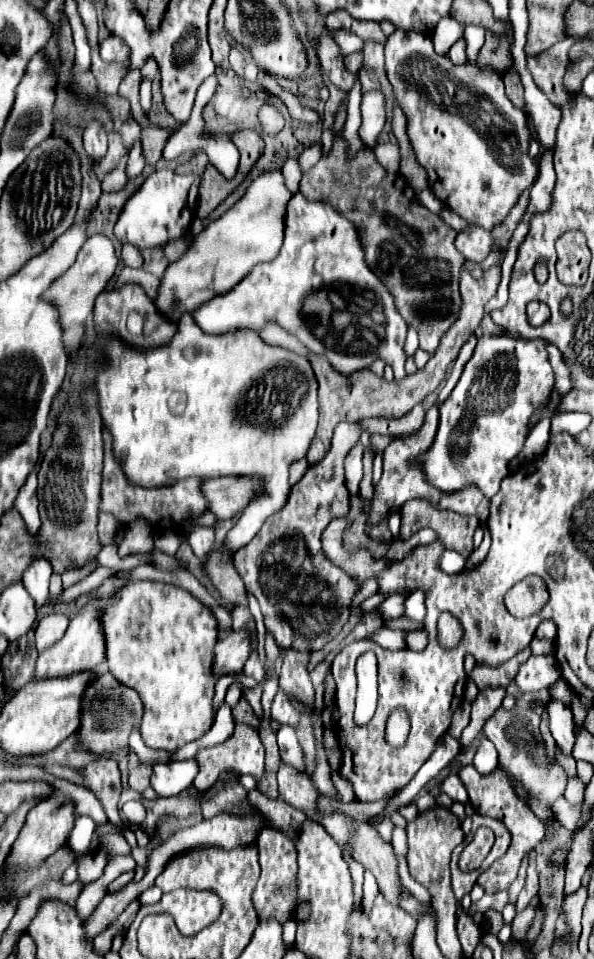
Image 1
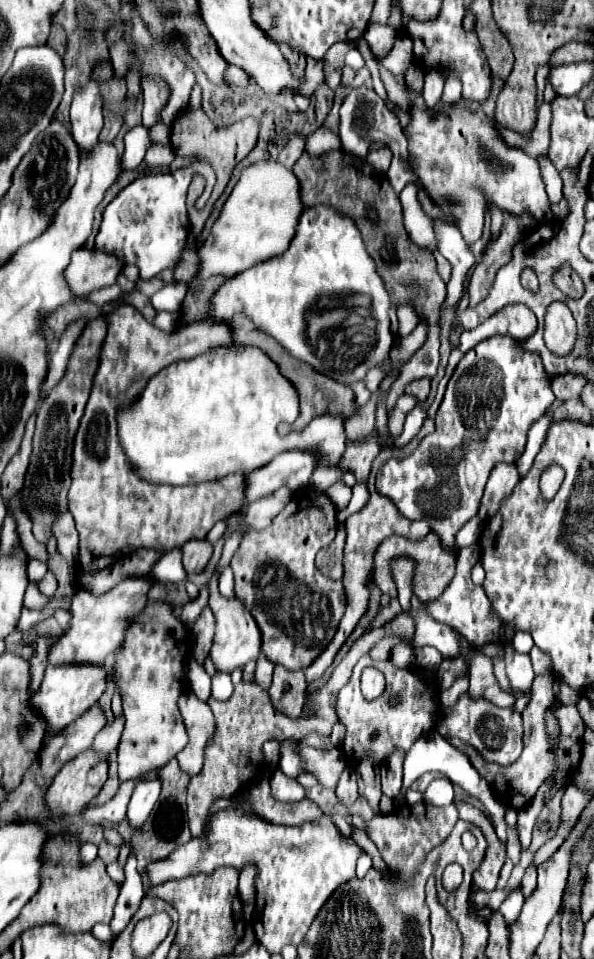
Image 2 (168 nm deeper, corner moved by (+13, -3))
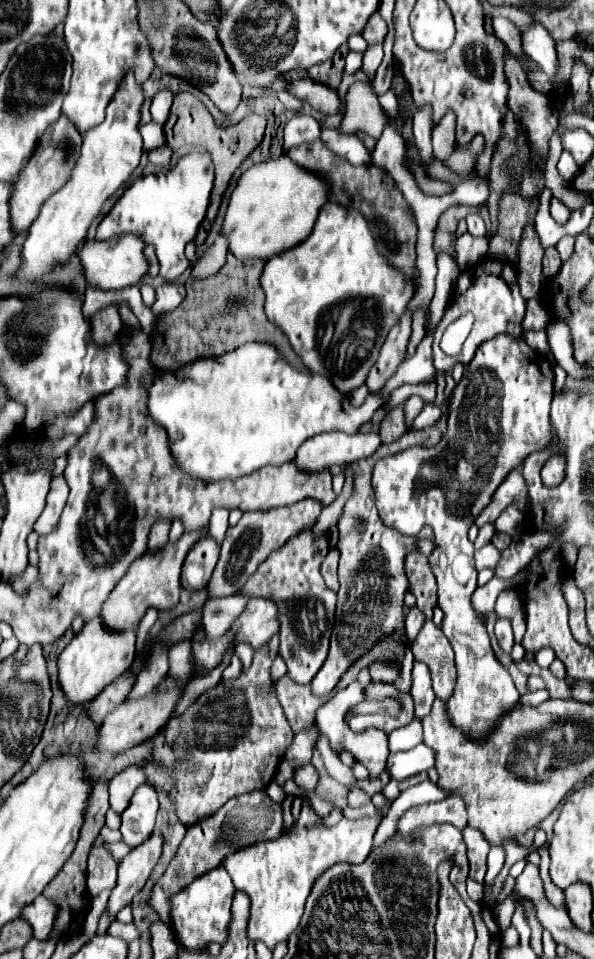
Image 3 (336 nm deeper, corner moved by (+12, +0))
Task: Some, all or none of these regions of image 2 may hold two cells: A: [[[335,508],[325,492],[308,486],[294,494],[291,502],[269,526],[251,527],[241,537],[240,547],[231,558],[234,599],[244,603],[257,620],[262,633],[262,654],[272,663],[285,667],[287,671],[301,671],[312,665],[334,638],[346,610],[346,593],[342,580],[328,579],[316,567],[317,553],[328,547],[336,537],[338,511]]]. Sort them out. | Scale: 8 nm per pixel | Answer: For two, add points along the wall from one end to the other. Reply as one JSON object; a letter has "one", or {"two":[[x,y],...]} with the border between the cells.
{"A":"one"}

